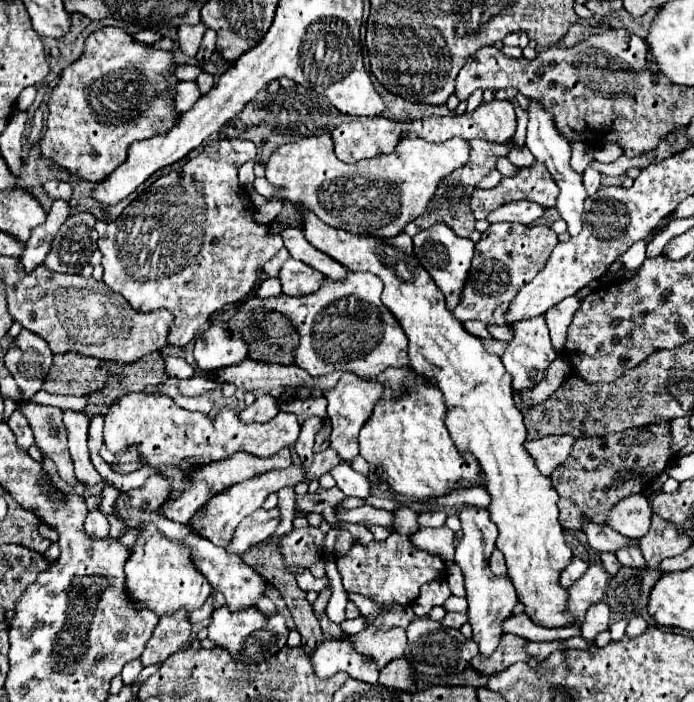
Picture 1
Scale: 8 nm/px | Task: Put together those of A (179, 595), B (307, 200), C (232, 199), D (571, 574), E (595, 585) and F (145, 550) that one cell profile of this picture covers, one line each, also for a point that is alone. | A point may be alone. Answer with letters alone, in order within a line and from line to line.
A F
B
C
D
E

